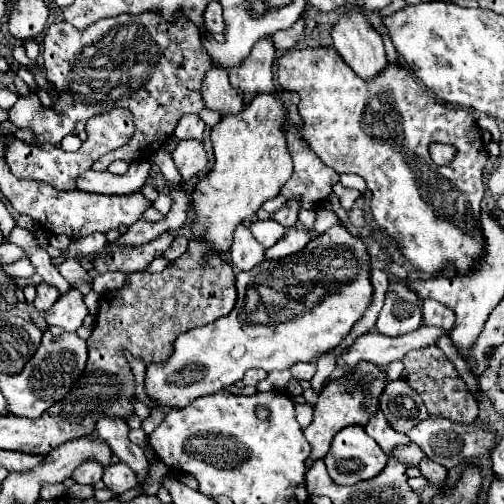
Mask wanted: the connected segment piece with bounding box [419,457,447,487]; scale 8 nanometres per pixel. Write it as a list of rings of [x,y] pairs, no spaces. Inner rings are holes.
[[[425,457],[425,461],[421,461],[419,469],[421,469],[423,477],[427,477],[427,481],[431,481],[431,483],[435,483],[435,485],[439,485],[439,487],[443,485],[443,481],[445,481],[445,477],[447,477],[447,469],[445,469],[443,465],[437,465],[437,463],[429,461],[427,457]]]

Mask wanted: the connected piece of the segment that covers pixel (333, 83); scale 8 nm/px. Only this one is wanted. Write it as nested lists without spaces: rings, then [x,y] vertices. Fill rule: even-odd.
[[[327,47],[327,49],[291,49],[287,53],[281,55],[279,59],[279,85],[283,89],[293,89],[299,93],[301,101],[297,105],[299,109],[299,117],[303,119],[303,127],[301,127],[301,135],[303,139],[309,143],[309,147],[323,159],[325,165],[337,169],[337,173],[357,173],[365,179],[367,183],[367,189],[371,191],[371,211],[373,211],[373,217],[375,221],[387,229],[387,233],[391,237],[395,237],[397,245],[399,245],[399,251],[411,261],[413,267],[421,269],[421,271],[429,271],[429,273],[435,273],[447,265],[453,265],[457,269],[457,273],[467,273],[469,269],[473,269],[477,257],[483,253],[483,235],[481,235],[481,225],[479,225],[479,203],[483,199],[483,193],[485,193],[485,187],[483,187],[483,169],[485,169],[485,163],[489,159],[487,151],[485,151],[485,145],[481,141],[481,133],[479,133],[479,127],[477,127],[477,119],[471,111],[467,109],[451,109],[451,107],[445,107],[441,103],[437,103],[415,79],[411,79],[411,75],[403,69],[403,67],[397,67],[397,65],[387,65],[387,69],[373,81],[363,81],[359,79],[353,69],[349,69],[349,65],[337,55],[337,51],[333,47]],[[431,143],[451,143],[457,147],[457,155],[455,159],[445,165],[445,167],[439,167],[431,161],[429,157],[429,145]]]

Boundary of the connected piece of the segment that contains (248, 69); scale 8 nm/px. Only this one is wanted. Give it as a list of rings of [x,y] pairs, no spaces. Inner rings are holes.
[[[265,37],[257,41],[251,55],[241,63],[241,67],[237,69],[237,77],[235,69],[229,71],[231,85],[243,93],[245,103],[249,103],[255,95],[275,91],[273,73],[271,73],[273,59],[275,59],[275,47],[271,43],[271,37]]]

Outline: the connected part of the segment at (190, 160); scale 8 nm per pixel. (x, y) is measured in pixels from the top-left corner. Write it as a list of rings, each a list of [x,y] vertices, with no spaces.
[[[195,139],[181,141],[177,145],[177,149],[171,153],[171,157],[173,157],[175,167],[181,173],[183,181],[199,175],[207,165],[207,155],[205,155],[203,143],[195,141]]]

